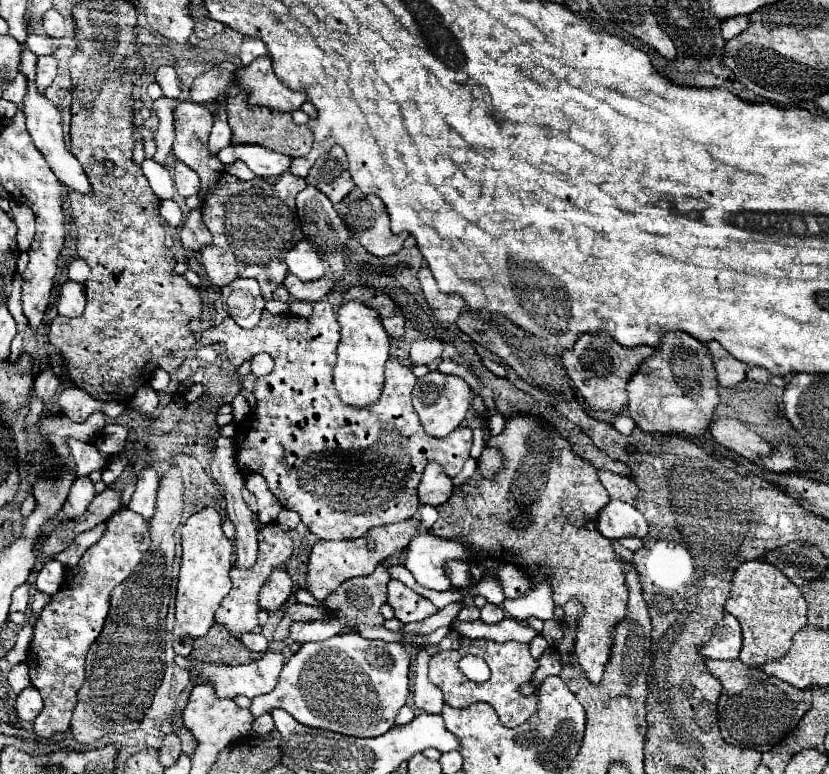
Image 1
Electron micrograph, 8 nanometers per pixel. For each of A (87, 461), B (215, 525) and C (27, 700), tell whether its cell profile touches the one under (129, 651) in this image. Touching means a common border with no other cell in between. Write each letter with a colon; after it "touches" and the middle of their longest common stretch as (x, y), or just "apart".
A: apart
B: touches (172, 639)
C: apart

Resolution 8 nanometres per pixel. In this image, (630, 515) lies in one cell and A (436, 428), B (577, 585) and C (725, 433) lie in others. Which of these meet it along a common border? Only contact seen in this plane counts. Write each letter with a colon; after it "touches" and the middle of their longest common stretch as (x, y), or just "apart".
A: apart
B: touches (603, 534)
C: apart

